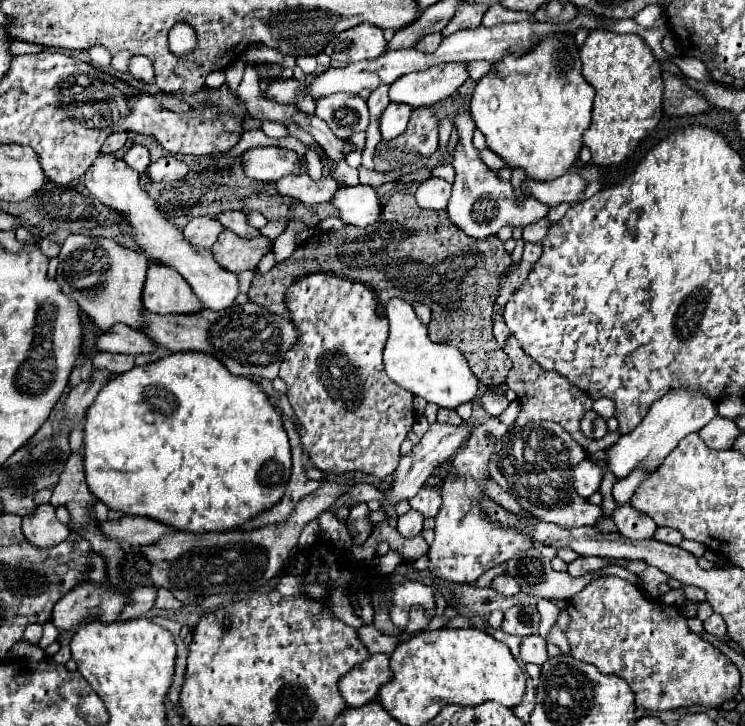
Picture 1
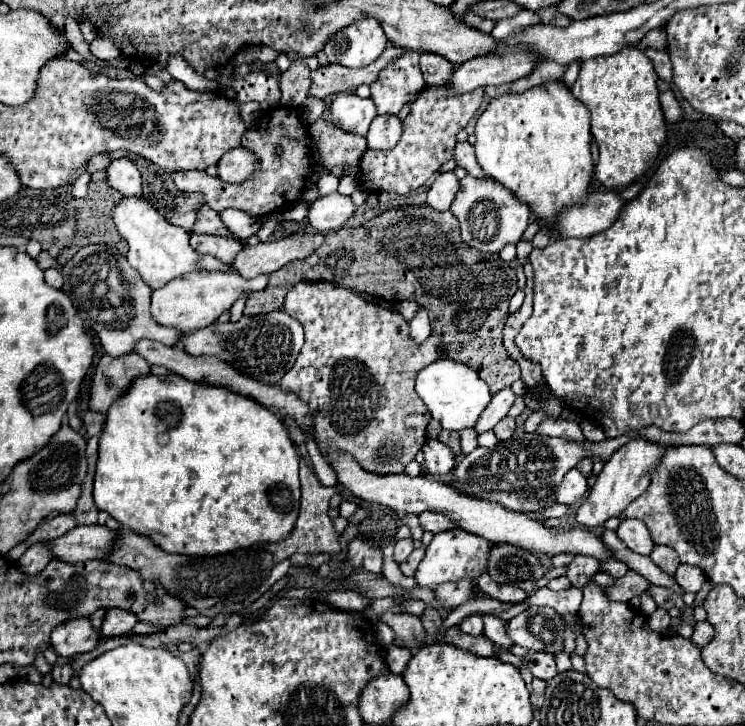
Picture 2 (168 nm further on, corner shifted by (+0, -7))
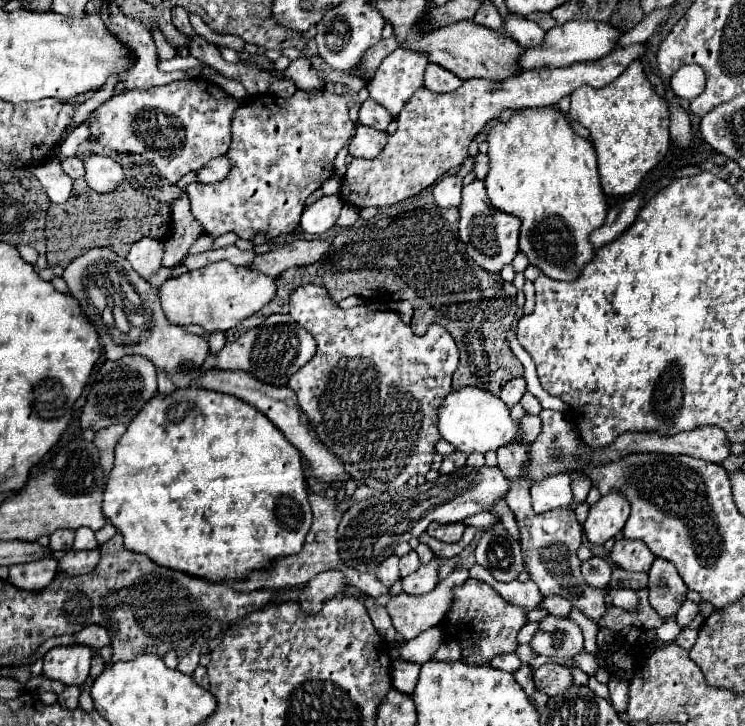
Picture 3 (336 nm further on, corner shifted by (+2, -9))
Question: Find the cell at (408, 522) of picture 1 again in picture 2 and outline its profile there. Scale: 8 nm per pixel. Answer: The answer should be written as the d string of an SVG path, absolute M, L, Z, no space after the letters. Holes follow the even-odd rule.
M399 539L395 545L395 561L403 563L411 551L413 551L413 539Z

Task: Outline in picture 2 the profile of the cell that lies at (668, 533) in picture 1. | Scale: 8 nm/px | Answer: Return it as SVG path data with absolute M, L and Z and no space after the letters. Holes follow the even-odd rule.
M655 545L655 549L651 551L649 555L653 559L653 563L657 567L661 567L665 573L675 573L677 565L679 565L679 559L677 559L677 553L671 549L671 547L665 547L665 545Z

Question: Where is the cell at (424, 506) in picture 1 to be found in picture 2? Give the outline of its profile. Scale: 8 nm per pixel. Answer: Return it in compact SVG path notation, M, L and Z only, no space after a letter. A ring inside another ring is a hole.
M431 511L421 513L419 523L425 531L431 531L431 533L439 533L439 531L447 531L447 529L455 527L455 523L451 519L445 519L445 515L437 515L437 513L431 513Z

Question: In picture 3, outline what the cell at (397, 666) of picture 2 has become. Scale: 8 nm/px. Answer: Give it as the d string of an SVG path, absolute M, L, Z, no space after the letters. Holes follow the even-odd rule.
M393 661L391 665L391 683L401 693L411 695L415 691L415 681L419 681L419 669L417 663L405 663L405 661Z

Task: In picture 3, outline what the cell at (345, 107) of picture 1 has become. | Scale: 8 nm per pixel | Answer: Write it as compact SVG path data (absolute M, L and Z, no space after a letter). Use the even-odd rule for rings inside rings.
M371 97L367 101L363 101L361 111L359 111L361 125L369 125L369 127L375 127L377 131L385 131L393 119L395 119L395 115L387 113L387 109L383 109L383 105L373 101Z

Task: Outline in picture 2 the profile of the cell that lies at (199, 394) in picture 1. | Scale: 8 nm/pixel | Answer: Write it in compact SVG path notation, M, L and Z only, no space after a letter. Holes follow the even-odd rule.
M169 373L165 377L147 375L141 379L135 379L133 387L125 391L125 395L117 399L117 403L113 403L113 407L109 407L105 415L103 431L99 437L99 457L97 457L97 469L95 469L93 499L99 509L107 511L123 527L137 531L141 535L149 535L153 543L157 543L167 553L183 553L183 555L229 553L235 549L251 547L255 543L273 543L289 535L299 513L299 457L283 421L267 407L261 407L261 403L253 403L253 399L249 399L247 395L225 391L225 387L205 387L205 383L189 383L189 379L183 379L175 373ZM159 431L169 433L167 445L157 443L155 437Z

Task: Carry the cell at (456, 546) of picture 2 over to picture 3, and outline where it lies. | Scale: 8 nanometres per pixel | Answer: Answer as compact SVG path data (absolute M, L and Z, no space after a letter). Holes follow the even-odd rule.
M433 559L429 565L421 565L413 575L403 577L401 585L407 595L423 595L429 593L437 583L437 571L439 563Z

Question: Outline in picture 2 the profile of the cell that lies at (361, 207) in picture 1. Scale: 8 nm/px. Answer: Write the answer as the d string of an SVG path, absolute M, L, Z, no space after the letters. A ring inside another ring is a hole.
M329 193L321 199L317 199L309 207L309 223L317 231L331 231L345 225L355 215L355 205L351 197L345 197L341 193Z

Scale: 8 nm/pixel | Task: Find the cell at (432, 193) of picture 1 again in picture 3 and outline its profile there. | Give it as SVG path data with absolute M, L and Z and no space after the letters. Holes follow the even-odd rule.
M443 175L435 187L433 187L433 197L439 207L459 207L461 205L461 189L463 189L463 179L459 175Z

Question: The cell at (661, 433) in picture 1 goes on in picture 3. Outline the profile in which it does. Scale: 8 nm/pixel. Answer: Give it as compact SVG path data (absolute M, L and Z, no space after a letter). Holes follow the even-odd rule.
M609 493L603 495L589 511L589 517L585 521L585 535L589 539L589 543L593 545L603 545L605 541L609 541L611 537L615 537L627 517L629 517L629 503L625 497L621 497L621 493Z

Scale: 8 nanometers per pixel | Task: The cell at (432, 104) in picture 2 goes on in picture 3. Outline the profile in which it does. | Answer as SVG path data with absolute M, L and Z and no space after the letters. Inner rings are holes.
M647 43L643 45L629 45L627 49L615 49L609 55L605 55L599 61L585 61L585 63L575 63L567 67L555 67L555 69L531 69L527 73L521 73L517 77L511 77L503 83L495 81L483 81L483 79L467 79L463 85L453 91L453 93L431 93L429 89L421 87L413 93L413 97L407 101L403 111L397 115L397 131L389 137L387 145L383 151L367 161L367 159L353 159L353 163L347 169L347 177L341 181L341 199L355 209L363 207L385 207L385 205L395 205L403 199L409 199L423 191L425 187L433 185L441 175L447 171L461 167L461 163L469 157L469 143L483 131L483 127L495 119L499 119L501 111L511 109L531 109L531 107L553 107L557 105L563 97L571 95L575 89L589 85L589 87L605 87L613 83L633 61L639 61L647 53Z

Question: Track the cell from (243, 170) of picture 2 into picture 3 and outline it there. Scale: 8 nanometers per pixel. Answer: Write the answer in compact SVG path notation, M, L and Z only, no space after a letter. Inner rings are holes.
M227 155L215 157L203 169L197 171L197 181L199 183L217 183L217 181L223 181L227 177L229 169L231 169L231 163L229 163Z

